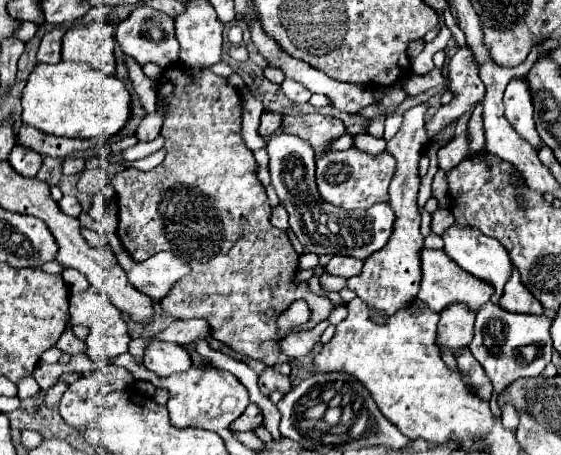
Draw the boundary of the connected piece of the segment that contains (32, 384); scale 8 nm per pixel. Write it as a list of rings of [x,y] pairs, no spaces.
[[[26,374],[20,382],[18,382],[18,396],[20,398],[30,398],[30,396],[36,396],[38,394],[38,384],[36,380],[32,378],[32,374]]]

